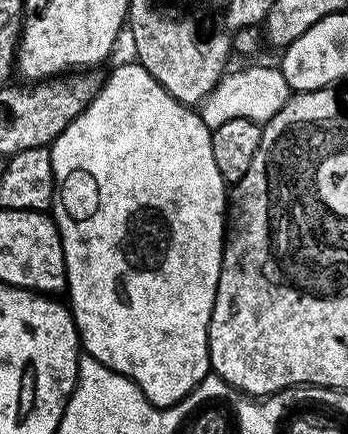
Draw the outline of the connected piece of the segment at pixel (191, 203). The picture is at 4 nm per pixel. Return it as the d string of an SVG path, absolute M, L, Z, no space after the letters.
M138 61L123 63L120 67L115 67L104 78L103 87L97 93L97 97L86 109L77 116L66 129L64 129L54 143L50 144L51 156L53 157L53 173L55 174L55 198L57 202L53 207L53 218L59 227L59 236L63 241L63 252L65 253L65 269L67 270L67 290L66 298L71 298L69 310L71 316L75 318L75 327L79 331L79 342L82 350L86 354L92 355L101 365L121 373L126 379L132 381L139 387L139 392L146 397L155 407L172 407L174 403L180 403L184 397L193 390L211 371L211 358L209 357L209 345L207 344L207 326L211 320L211 314L215 308L215 298L217 297L217 285L219 284L219 274L221 273L221 261L223 260L223 241L225 238L225 228L227 225L227 208L229 206L229 185L221 177L221 169L217 169L217 161L213 161L213 141L211 140L212 128L205 125L202 114L198 110L192 109L186 103L178 103L166 89L155 80L154 77L142 67Z

